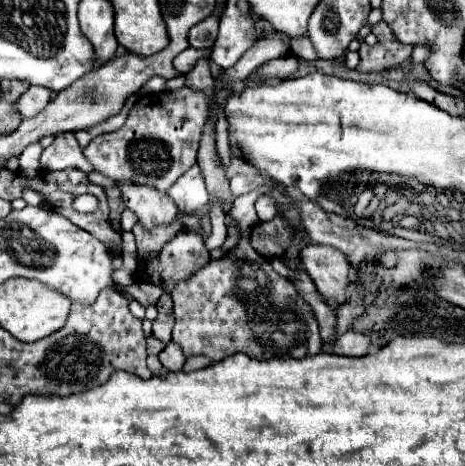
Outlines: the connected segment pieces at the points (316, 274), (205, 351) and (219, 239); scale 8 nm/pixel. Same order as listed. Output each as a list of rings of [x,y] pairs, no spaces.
[[[308,245],[302,251],[302,267],[326,301],[338,305],[348,303],[350,263],[338,249],[328,245]]]
[[[261,186],[248,195],[236,199],[230,217],[242,229],[238,249],[224,259],[212,259],[192,279],[178,283],[172,291],[176,325],[172,341],[176,341],[186,357],[206,355],[212,361],[222,361],[236,353],[246,353],[254,359],[272,357],[306,357],[320,353],[320,329],[310,305],[298,295],[296,287],[274,273],[268,261],[250,247],[250,227],[258,221],[254,201],[271,188]]]
[[[214,201],[214,209],[210,211],[210,219],[212,219],[212,233],[204,243],[212,251],[216,247],[222,247],[224,239],[226,239],[226,213],[218,201]]]

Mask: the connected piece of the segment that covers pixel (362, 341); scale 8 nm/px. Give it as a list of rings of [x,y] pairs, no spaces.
[[[348,331],[344,335],[340,335],[334,343],[334,353],[336,355],[348,355],[348,357],[362,357],[368,353],[372,341],[358,333],[358,331]]]

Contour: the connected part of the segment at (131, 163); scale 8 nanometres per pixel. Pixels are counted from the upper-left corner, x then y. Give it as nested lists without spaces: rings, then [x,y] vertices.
[[[188,87],[140,97],[124,127],[92,139],[86,147],[86,159],[90,159],[96,171],[114,181],[132,179],[136,183],[154,185],[158,191],[166,191],[196,163],[198,141],[208,121],[210,105],[212,101],[204,93],[192,93]]]

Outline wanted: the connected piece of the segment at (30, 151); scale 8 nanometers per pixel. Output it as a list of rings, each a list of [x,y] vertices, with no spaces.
[[[30,143],[22,155],[20,155],[20,171],[24,173],[24,177],[32,177],[40,171],[40,155],[42,155],[42,145],[40,143]]]

